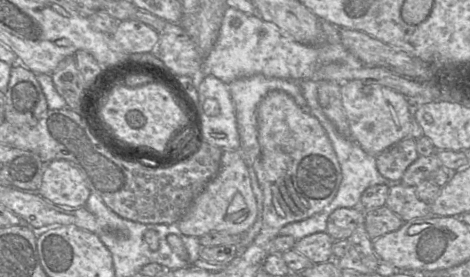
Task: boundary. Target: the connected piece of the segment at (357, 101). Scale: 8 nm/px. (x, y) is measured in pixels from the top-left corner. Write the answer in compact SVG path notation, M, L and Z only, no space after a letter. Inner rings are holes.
M351 80L341 83L341 100L351 139L367 154L377 156L411 136L408 98L403 94L378 84L364 84L359 80Z

